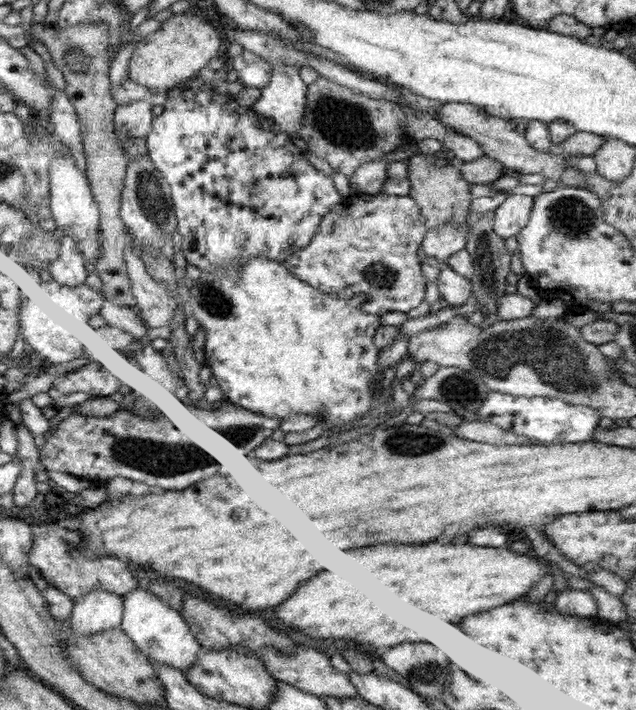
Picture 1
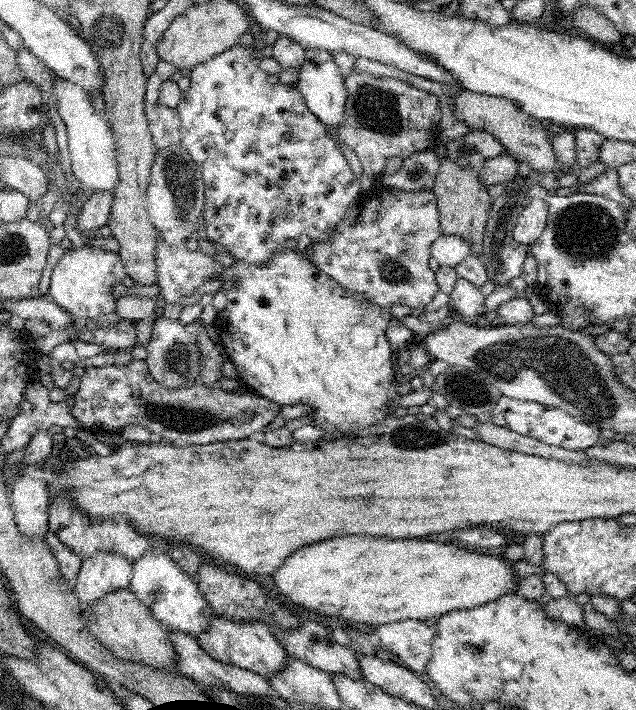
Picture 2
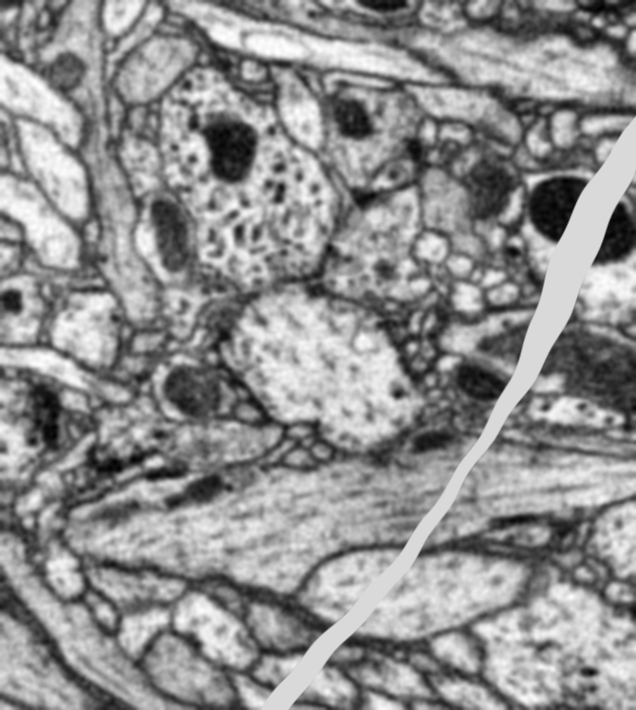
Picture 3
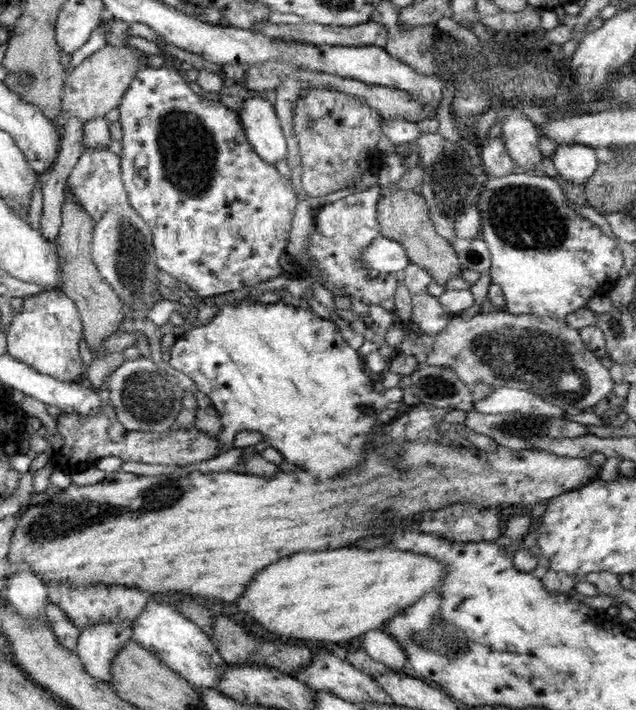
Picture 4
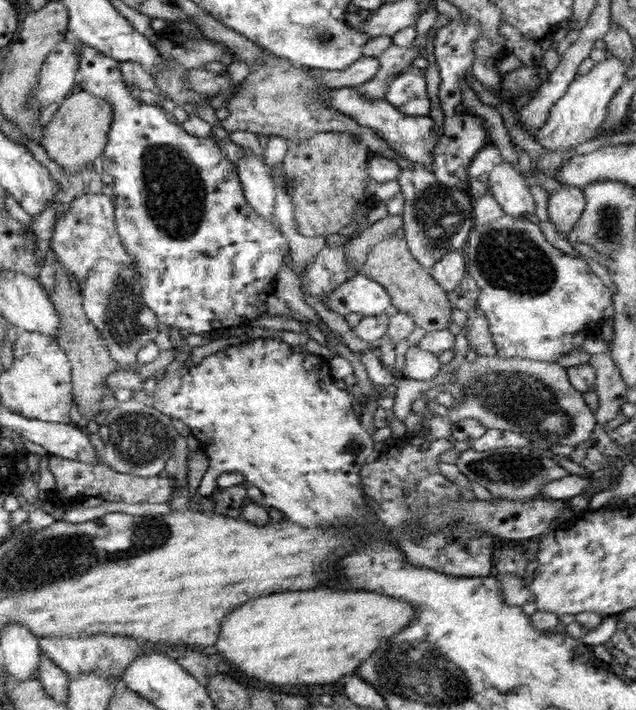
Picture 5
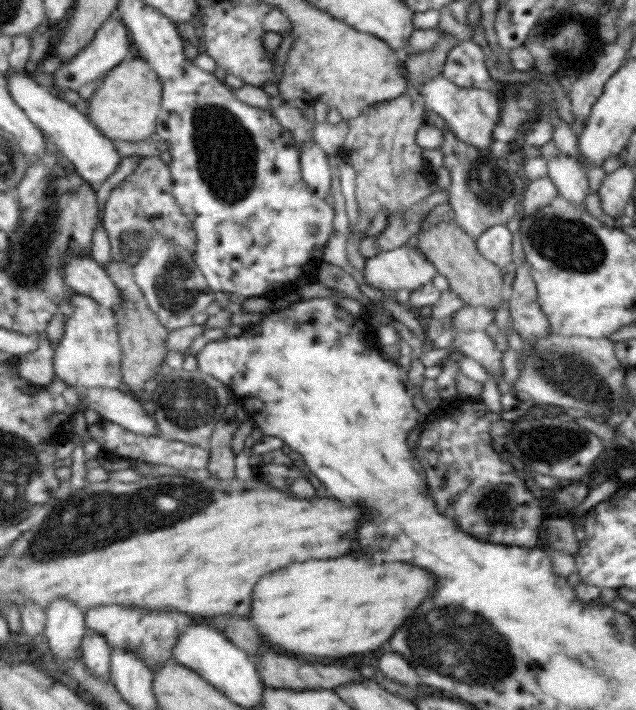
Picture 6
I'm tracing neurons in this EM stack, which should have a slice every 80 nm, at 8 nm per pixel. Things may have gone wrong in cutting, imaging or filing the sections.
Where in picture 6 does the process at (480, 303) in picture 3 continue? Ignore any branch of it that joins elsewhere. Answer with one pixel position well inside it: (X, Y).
(477, 346)

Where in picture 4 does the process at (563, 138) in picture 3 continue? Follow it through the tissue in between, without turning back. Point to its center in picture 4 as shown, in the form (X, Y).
(518, 134)

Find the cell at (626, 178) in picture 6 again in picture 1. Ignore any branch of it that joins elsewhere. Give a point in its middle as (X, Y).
(615, 160)

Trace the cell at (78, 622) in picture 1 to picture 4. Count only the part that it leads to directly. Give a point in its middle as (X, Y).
(99, 646)

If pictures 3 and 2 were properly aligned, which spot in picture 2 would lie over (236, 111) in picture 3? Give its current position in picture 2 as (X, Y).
(267, 91)

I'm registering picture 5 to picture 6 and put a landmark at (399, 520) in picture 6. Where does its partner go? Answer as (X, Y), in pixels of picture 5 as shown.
(356, 551)

